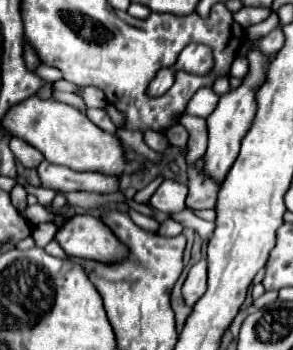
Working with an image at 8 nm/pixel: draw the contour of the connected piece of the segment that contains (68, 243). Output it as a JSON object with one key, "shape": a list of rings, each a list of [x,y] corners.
{"shape":[[[73,215],[55,233],[55,241],[69,257],[117,261],[125,255],[125,247],[111,229],[93,215]]]}

